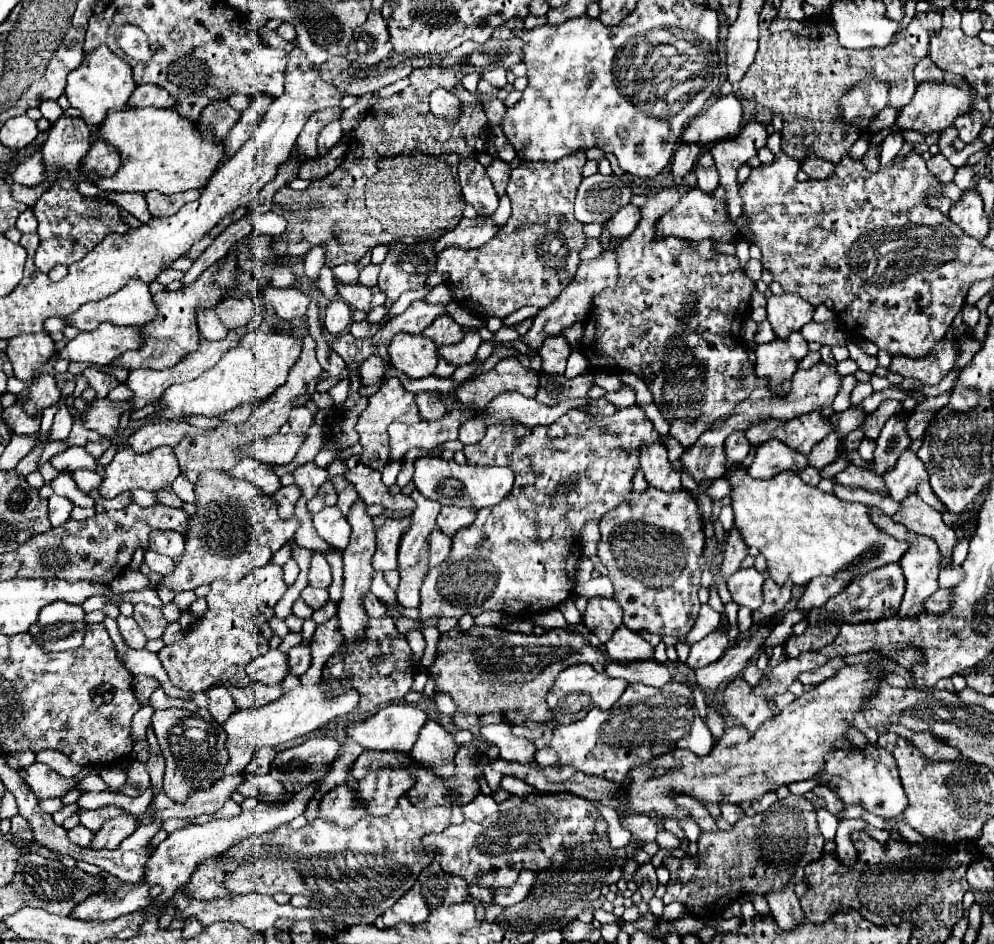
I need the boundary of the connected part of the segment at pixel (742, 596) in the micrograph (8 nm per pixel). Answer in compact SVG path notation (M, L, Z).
M751 567L751 569L735 571L729 577L727 587L737 605L745 605L751 611L755 611L763 605L763 593L761 593L763 581L765 581L765 577Z

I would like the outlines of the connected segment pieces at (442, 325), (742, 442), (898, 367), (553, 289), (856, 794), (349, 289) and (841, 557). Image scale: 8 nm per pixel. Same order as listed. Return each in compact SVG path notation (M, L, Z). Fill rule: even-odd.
M441 315L439 319L435 319L421 335L433 339L435 347L443 347L443 345L455 345L463 339L463 327L457 325L451 317Z
M735 431L725 441L725 453L727 453L729 463L741 463L749 455L749 449L751 449L749 441L745 439L745 435L741 431Z
M941 339L931 351L929 355L921 357L921 359L909 359L905 355L895 355L891 359L889 371L891 373L899 373L901 377L909 377L909 379L917 379L923 385L931 387L937 385L955 365L955 359L959 357L959 343L957 339Z
M567 155L559 161L521 163L517 169L511 171L511 179L507 185L507 195L513 207L507 225L487 245L481 245L479 249L465 251L459 247L445 247L445 251L437 255L437 271L449 273L447 287L461 307L479 317L503 319L525 305L533 305L539 309L547 307L563 291L565 283L573 279L579 267L579 251L585 247L583 223L573 217L573 199L583 179L583 165L577 165L577 175L569 179L569 163L577 161L571 161L571 155Z
M851 727L847 733L849 733L849 741L855 743L859 749L867 749L867 753L847 753L845 755L845 751L831 751L829 759L825 759L827 761L825 763L825 771L820 773L819 777L790 784L788 786L790 792L794 795L802 796L806 792L811 791L819 780L823 781L825 785L828 784L827 787L832 790L832 786L836 783L839 785L839 779L841 779L843 783L851 785L851 793L848 792L847 788L841 792L840 789L834 788L833 790L843 797L845 805L861 805L863 811L873 813L873 815L883 817L883 819L899 817L905 811L905 807L907 807L907 795L905 795L901 779L897 775L897 767L893 763L893 757L885 749L879 749L875 745L865 745L869 741L855 727Z
M339 281L337 285L339 289L339 297L343 299L343 303L347 303L351 309L359 309L363 313L371 311L371 301L373 301L373 293L371 289L355 283L355 285L345 285Z
M733 465L733 471L725 475L731 483L731 507L735 511L735 525L739 527L745 543L749 547L757 547L761 555L765 555L769 563L769 575L777 585L785 585L789 579L795 587L807 587L811 579L819 575L837 575L849 567L853 567L853 579L863 577L865 573L879 569L889 563L899 563L909 543L897 541L879 529L871 521L869 507L863 503L847 503L837 499L831 493L823 493L817 487L811 487L801 481L801 477L793 471L783 471L773 479L749 479L745 469Z

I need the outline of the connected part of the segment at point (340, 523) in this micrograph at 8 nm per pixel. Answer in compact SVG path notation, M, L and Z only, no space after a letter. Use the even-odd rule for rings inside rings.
M325 507L323 511L319 511L317 515L313 515L313 525L319 533L319 537L335 547L335 549L345 549L349 543L349 535L351 535L351 527L345 519L345 515L339 511L339 507Z

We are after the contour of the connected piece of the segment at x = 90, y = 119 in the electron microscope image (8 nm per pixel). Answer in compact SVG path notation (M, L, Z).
M101 47L97 51L85 53L83 63L71 73L67 75L67 87L65 87L65 95L71 103L71 107L79 109L85 123L89 127L97 127L105 121L107 111L111 109L125 109L127 101L131 97L131 93L135 91L135 81L133 81L133 73L131 67L119 59L113 51L109 51L107 47Z

